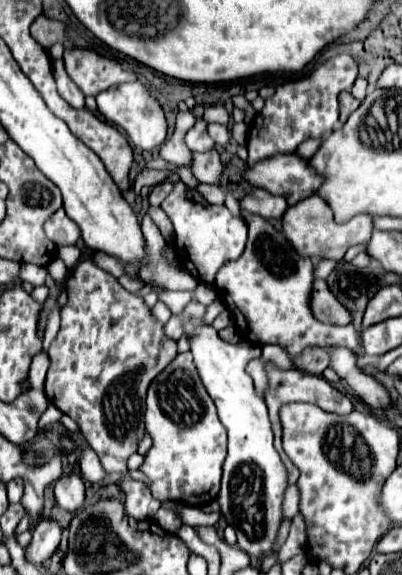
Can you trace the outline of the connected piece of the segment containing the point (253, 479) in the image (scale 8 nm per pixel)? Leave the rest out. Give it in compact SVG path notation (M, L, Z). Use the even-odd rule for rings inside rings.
M201 320L185 324L191 334L191 352L199 376L213 398L219 420L229 432L229 452L223 464L223 480L217 502L229 526L237 532L237 546L249 556L277 552L277 534L283 520L283 496L287 490L287 468L273 446L273 430L267 416L265 400L257 394L253 380L245 372L249 360L261 356L261 346L251 342L229 344L217 336L211 326L201 326Z

